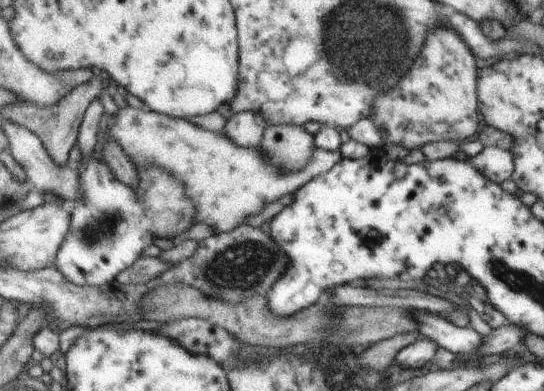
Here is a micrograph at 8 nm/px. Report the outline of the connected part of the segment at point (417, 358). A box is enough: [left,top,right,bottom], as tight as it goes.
[393,336,439,370]

